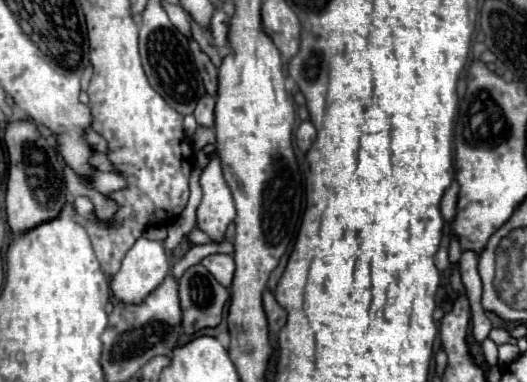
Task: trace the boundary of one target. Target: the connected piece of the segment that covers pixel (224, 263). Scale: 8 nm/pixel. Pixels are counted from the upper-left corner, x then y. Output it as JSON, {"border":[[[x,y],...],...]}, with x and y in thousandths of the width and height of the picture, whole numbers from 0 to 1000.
{"border":[[[395,668],[387,683],[387,699],[410,725],[410,736],[425,751],[436,751],[444,725],[444,678],[440,668]]]}

